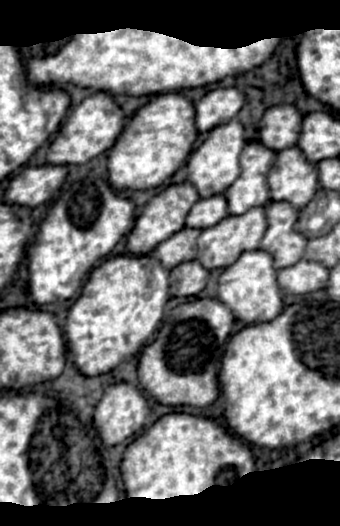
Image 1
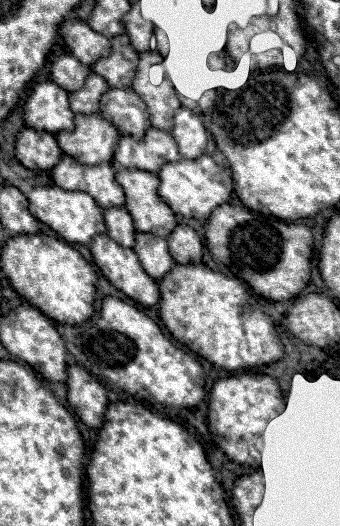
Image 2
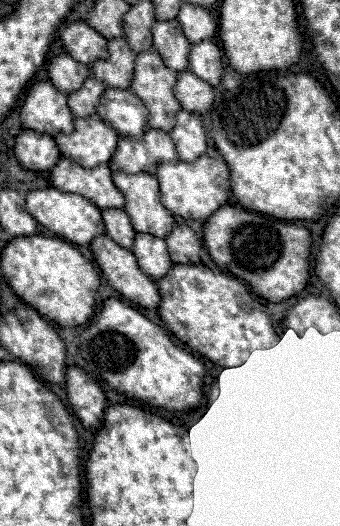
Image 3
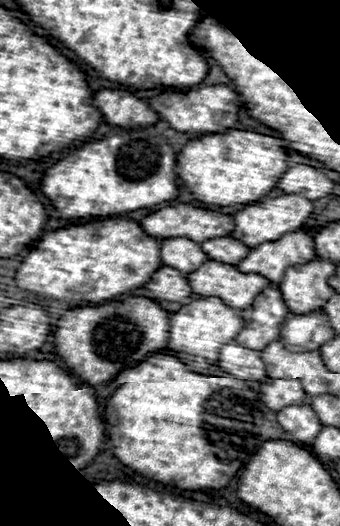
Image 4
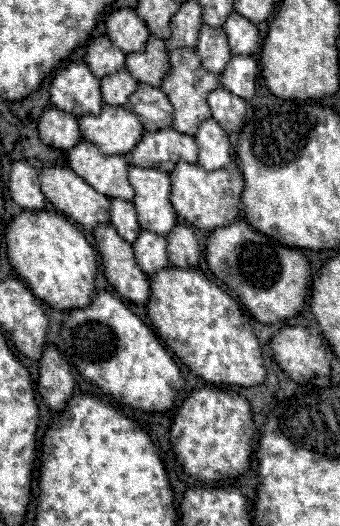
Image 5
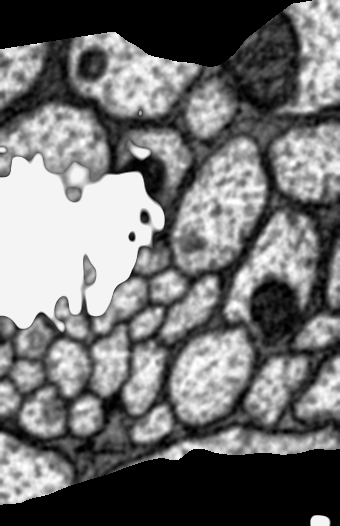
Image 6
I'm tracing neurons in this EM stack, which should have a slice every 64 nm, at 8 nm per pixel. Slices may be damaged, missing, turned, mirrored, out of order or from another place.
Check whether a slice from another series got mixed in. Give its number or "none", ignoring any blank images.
none

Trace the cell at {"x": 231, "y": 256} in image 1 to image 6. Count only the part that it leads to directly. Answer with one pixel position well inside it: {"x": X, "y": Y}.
{"x": 129, "y": 295}

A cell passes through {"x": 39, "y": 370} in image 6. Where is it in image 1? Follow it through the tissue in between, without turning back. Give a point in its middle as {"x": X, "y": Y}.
{"x": 332, "y": 174}

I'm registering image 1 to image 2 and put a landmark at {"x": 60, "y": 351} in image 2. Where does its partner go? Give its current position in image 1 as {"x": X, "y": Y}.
{"x": 78, "y": 157}

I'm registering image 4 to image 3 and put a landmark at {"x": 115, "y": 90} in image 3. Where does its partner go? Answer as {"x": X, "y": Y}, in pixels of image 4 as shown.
{"x": 327, "y": 343}

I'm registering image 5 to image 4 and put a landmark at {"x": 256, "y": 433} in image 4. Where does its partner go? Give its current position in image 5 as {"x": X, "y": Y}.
{"x": 276, "y": 106}

